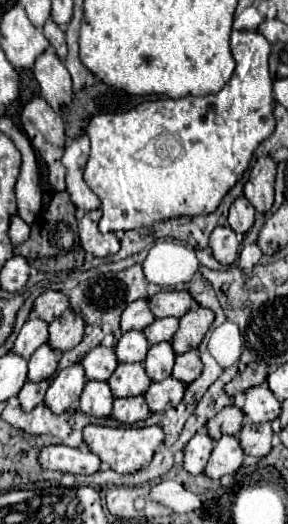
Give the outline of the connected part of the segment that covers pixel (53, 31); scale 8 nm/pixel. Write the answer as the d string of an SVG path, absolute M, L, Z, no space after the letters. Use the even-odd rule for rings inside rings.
M48 20L48 22L44 24L44 36L46 36L48 42L54 46L58 58L64 60L64 58L66 58L66 52L68 52L68 50L66 50L66 36L64 36L64 30L62 30L58 24L54 24L52 20Z

